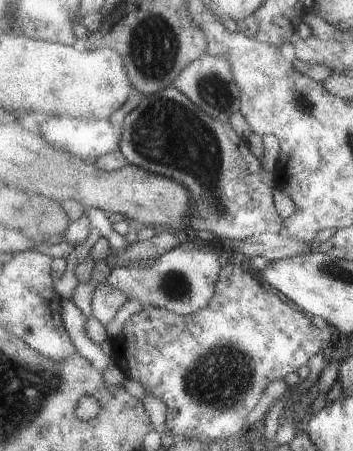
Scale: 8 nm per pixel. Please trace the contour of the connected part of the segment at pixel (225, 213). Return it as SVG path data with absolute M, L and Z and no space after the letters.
M177 88L167 89L167 91L157 93L157 95L151 94L151 97L146 95L138 107L126 117L125 133L123 135L123 141L121 141L120 150L127 156L131 164L139 165L139 167L143 167L143 169L147 169L147 171L151 171L151 173L163 175L163 177L171 177L171 179L183 183L183 185L191 191L194 205L189 223L192 226L192 232L201 229L212 231L212 233L216 235L217 240L220 238L225 239L225 237L231 239L247 239L253 235L262 233L279 233L283 231L285 227L286 219L281 215L280 210L277 209L276 204L276 173L271 173L271 171L265 169L261 158L257 157L257 155L253 155L253 151L249 149L249 140L247 140L247 137L239 135L239 133L235 131L235 127L231 125L231 122L225 123L225 121L220 118L211 117L200 105L197 105L197 102L193 101L193 99Z

